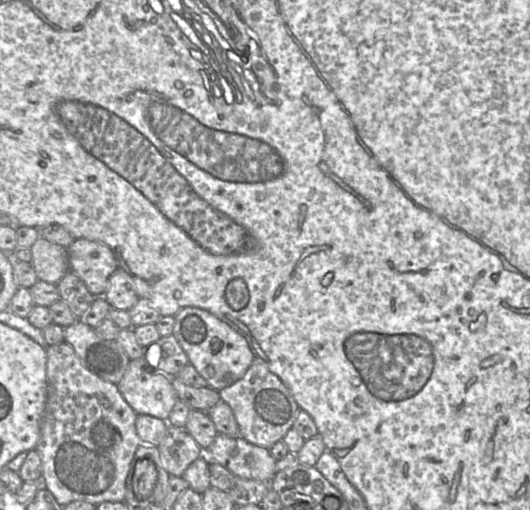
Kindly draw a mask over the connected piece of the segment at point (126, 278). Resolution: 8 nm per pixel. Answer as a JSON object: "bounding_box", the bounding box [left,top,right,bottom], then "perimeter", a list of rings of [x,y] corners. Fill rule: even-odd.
{"bounding_box":[103,268,140,311],"perimeter":[[[120,268],[110,276],[103,297],[111,308],[126,311],[135,306],[140,299],[131,277]]]}

